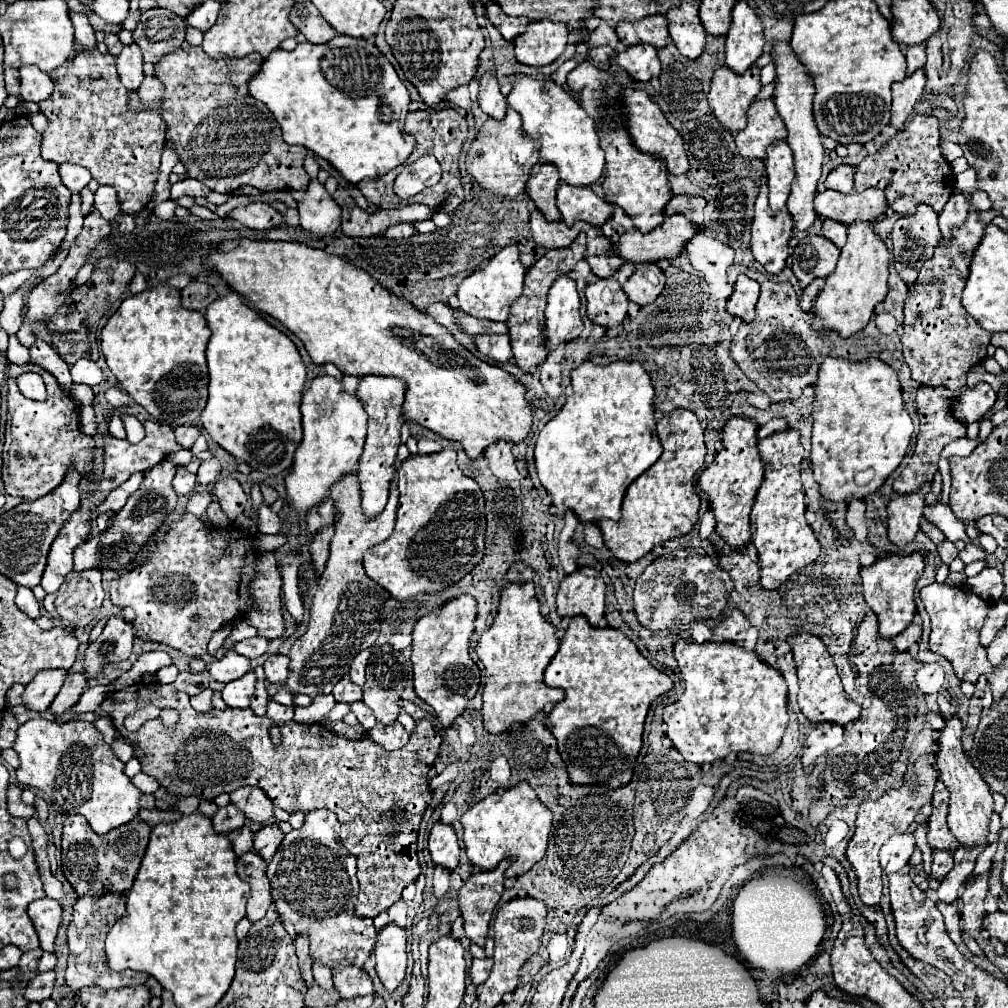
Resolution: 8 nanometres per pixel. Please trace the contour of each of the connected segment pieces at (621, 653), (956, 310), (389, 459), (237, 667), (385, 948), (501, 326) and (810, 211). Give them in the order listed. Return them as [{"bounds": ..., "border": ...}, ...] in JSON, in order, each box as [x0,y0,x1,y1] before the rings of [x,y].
[{"bounds":[544,615,672,787],"border":[[[576,615],[560,639],[560,649],[544,671],[544,683],[548,687],[562,687],[566,691],[564,701],[556,703],[546,719],[546,725],[558,739],[558,751],[566,761],[572,783],[604,783],[608,787],[620,787],[632,779],[634,759],[642,745],[644,719],[652,699],[672,689],[672,679],[658,671],[636,649],[636,645],[618,629],[592,627],[586,617]]]},{"bounds":[902,209,998,391],"border":[[[994,209],[988,213],[968,215],[966,223],[956,229],[956,235],[950,243],[940,243],[910,287],[904,305],[904,333],[902,347],[904,359],[910,365],[912,379],[922,385],[938,387],[944,385],[950,391],[958,391],[966,385],[966,373],[970,367],[982,363],[986,359],[986,345],[990,343],[992,333],[984,331],[962,307],[962,287],[964,287],[964,271],[968,271],[968,259],[972,257],[972,247],[984,235],[984,225],[998,215]]]},{"bounds":[356,375,404,519],"border":[[[370,375],[360,381],[356,397],[362,401],[368,413],[368,435],[364,453],[358,463],[358,483],[360,483],[360,507],[366,519],[374,519],[382,513],[388,501],[390,481],[394,477],[394,461],[400,445],[400,425],[402,425],[402,403],[404,403],[404,383],[398,379],[380,379]]]},{"bounds":[208,651,250,683],"border":[[[228,651],[226,657],[222,657],[220,661],[214,661],[208,669],[208,673],[212,675],[214,681],[220,683],[228,683],[230,679],[238,679],[242,677],[246,671],[250,669],[250,659],[236,655],[234,651]]]},{"bounds":[376,923,406,993],"border":[[[388,923],[378,931],[376,973],[382,985],[392,993],[406,973],[406,933],[402,927]]]},{"bounds":[454,309,508,337],"border":[[[460,309],[454,311],[454,319],[456,319],[456,325],[470,337],[476,337],[482,333],[506,333],[508,331],[506,323],[492,323],[486,319],[476,319]]]},{"bounds":[772,41,824,231],"border":[[[784,41],[774,43],[772,61],[776,65],[774,105],[786,123],[786,129],[788,129],[786,141],[794,153],[794,167],[796,167],[796,179],[792,183],[792,191],[790,191],[786,207],[794,219],[794,227],[798,231],[806,231],[816,221],[816,211],[812,207],[812,193],[816,191],[816,183],[820,179],[822,159],[824,159],[824,147],[820,143],[820,133],[818,133],[814,117],[812,117],[814,87],[812,87],[812,79],[808,79],[808,75],[804,71],[804,65],[800,65],[794,51],[790,51],[788,43],[784,43]]]}]

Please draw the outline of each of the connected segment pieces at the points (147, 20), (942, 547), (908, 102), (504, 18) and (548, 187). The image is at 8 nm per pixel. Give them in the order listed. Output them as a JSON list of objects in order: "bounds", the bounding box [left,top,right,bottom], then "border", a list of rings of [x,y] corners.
[{"bounds":[134,9,186,65],"border":[[[150,9],[142,13],[138,27],[134,29],[134,41],[140,45],[148,63],[156,65],[160,59],[176,51],[186,35],[186,23],[168,9]]]},{"bounds":[938,539,958,563],"border":[[[944,539],[940,545],[938,545],[938,551],[940,551],[940,557],[942,557],[942,561],[944,563],[952,563],[952,559],[958,555],[958,551],[956,551],[956,547],[954,547],[954,543],[952,541],[948,541],[948,539]]]},{"bounds":[890,69,926,131],"border":[[[918,69],[912,75],[908,75],[904,81],[896,81],[892,85],[894,101],[892,101],[892,119],[890,119],[890,123],[898,131],[904,129],[904,123],[910,117],[916,101],[920,99],[920,95],[924,91],[924,85],[926,85],[924,69]]]},{"bounds":[486,3,530,41],"border":[[[488,3],[486,15],[488,15],[488,19],[498,27],[498,31],[502,33],[502,37],[504,37],[506,41],[512,41],[516,35],[520,35],[520,33],[530,25],[530,21],[524,19],[524,17],[510,17],[510,15],[506,15],[506,13],[500,9],[498,3]]]},{"bounds":[528,163,560,221],"border":[[[536,163],[532,167],[530,179],[528,179],[528,193],[536,207],[544,213],[548,221],[558,221],[560,211],[556,207],[556,189],[558,189],[560,177],[558,169],[552,163]]]}]

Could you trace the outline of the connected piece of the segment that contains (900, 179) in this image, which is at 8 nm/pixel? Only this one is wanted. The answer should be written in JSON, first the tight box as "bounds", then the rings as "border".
{"bounds":[854,115,954,215],"border":[[[914,115],[914,119],[906,123],[906,129],[902,133],[896,133],[892,141],[894,143],[888,143],[874,155],[868,155],[856,167],[854,189],[858,193],[868,187],[882,189],[888,199],[888,205],[902,215],[914,213],[916,205],[920,203],[926,203],[934,207],[936,213],[940,213],[954,191],[954,173],[938,147],[938,119],[932,115]]]}

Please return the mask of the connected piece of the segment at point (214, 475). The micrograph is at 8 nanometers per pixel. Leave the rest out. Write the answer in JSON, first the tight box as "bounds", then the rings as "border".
{"bounds":[196,459,220,487],"border":[[[208,459],[208,461],[202,461],[196,477],[202,487],[212,487],[212,483],[218,479],[218,473],[220,473],[218,459]]]}

